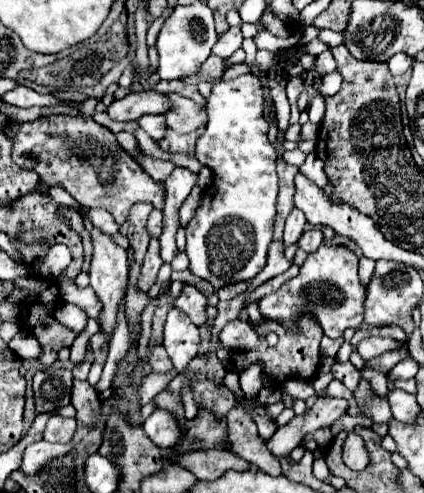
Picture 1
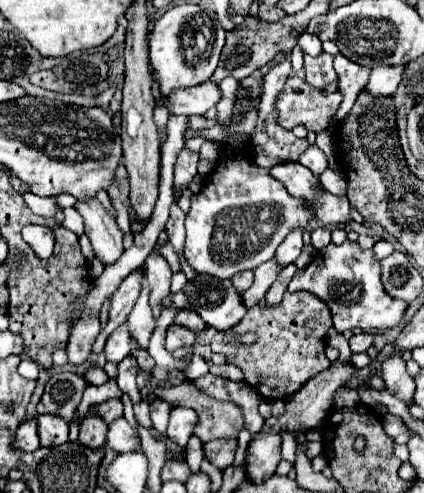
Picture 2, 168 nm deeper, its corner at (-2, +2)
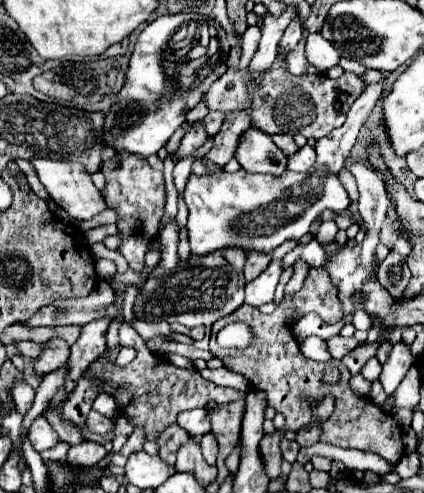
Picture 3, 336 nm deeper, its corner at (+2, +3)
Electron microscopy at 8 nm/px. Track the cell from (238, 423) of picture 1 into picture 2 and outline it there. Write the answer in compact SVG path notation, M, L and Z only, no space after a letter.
M214 440L214 442L204 442L202 448L204 448L204 458L206 458L212 466L224 470L224 468L228 468L228 466L232 464L232 460L234 460L236 442L234 442L234 440Z

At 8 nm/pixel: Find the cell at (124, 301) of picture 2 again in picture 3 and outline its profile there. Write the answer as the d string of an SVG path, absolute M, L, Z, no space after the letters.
M102 317L82 325L78 341L70 347L70 371L64 383L64 391L72 393L76 381L82 373L106 351L106 329L110 325L110 317Z

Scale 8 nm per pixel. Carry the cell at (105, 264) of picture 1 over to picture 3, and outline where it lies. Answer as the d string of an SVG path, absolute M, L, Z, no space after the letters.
M36 159L32 165L38 173L38 179L46 187L46 191L50 193L50 199L54 199L54 203L58 203L58 207L62 207L72 219L90 221L96 215L100 215L102 211L106 211L106 201L104 201L102 193L94 187L90 175L86 173L86 169L82 169L80 163L76 163L76 161Z

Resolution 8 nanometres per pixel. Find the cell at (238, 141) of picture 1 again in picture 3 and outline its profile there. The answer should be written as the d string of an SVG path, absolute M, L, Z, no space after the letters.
M380 79L376 83L368 83L366 89L356 97L356 101L352 103L346 123L338 129L334 129L328 137L318 139L316 143L316 167L308 173L284 173L282 177L274 177L274 175L252 175L244 169L236 171L236 173L214 173L214 175L190 175L186 191L184 191L184 201L188 205L188 243L190 243L190 251L192 255L208 255L214 253L218 249L226 249L226 247L238 247L244 249L246 253L262 253L262 255L270 255L278 245L282 245L288 239L300 239L302 235L306 235L310 231L310 225L314 223L314 219L324 213L324 211L334 211L334 213L342 213L348 209L350 199L346 189L340 185L338 181L338 171L344 167L344 159L350 155L350 149L354 147L360 129L364 127L370 111L374 109L374 105L378 103L378 99L384 93L384 85L386 79Z

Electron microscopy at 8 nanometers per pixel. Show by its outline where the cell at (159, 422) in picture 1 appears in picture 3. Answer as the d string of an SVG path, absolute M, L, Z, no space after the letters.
M188 409L182 411L176 419L176 423L190 435L190 437L198 437L210 431L210 419L206 417L204 409Z

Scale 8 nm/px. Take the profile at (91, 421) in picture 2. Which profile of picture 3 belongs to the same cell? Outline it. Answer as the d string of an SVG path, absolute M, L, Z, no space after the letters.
M82 441L78 445L72 445L68 455L66 455L66 461L74 463L74 465L96 465L100 459L106 457L106 449L104 445L96 443L96 441Z

